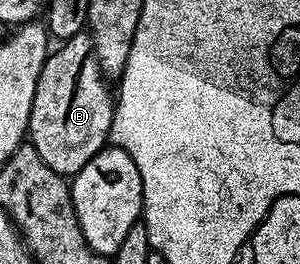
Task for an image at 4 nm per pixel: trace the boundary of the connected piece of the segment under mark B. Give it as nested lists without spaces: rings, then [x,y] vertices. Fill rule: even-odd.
[[[89,33],[67,38],[59,46],[62,47],[55,54],[47,53],[40,80],[36,80],[28,142],[48,168],[63,176],[73,176],[107,145],[116,98],[94,54]]]

